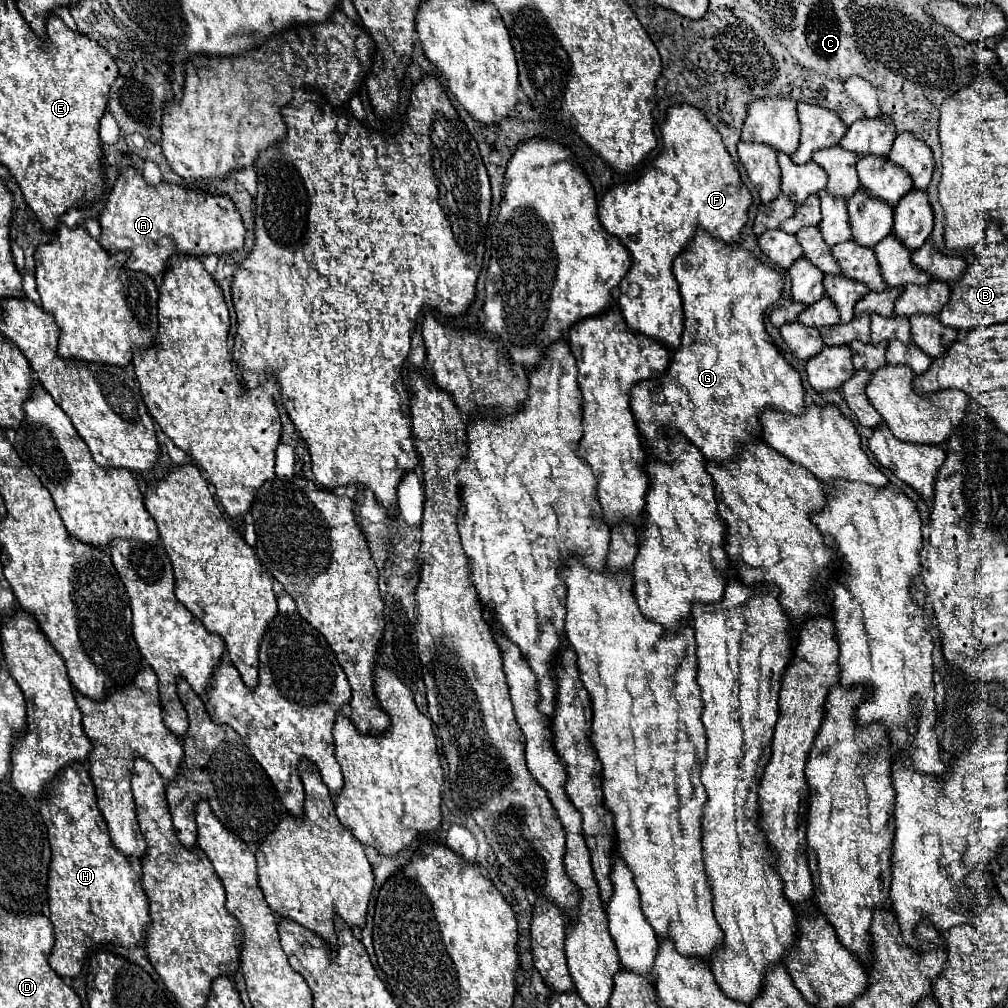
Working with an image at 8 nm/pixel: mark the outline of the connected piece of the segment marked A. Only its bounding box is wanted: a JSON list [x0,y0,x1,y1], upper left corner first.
[99,167,245,277]

